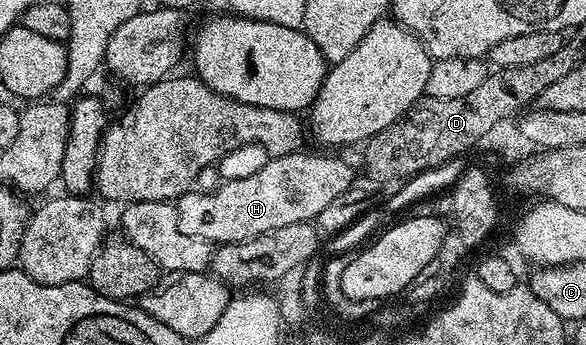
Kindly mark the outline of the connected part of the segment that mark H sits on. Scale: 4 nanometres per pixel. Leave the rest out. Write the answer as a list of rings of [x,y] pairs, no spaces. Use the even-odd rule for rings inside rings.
[[[295,152],[266,160],[259,170],[234,178],[211,194],[191,192],[177,199],[180,228],[211,244],[248,242],[288,224],[317,219],[320,212],[355,185],[354,170],[342,158]]]

